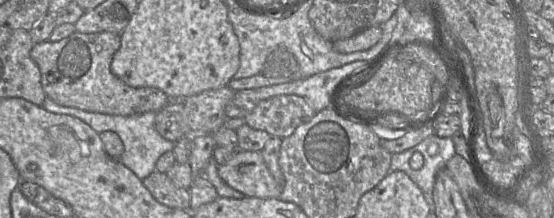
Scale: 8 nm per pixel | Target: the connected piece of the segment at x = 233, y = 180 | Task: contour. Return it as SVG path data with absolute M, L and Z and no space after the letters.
M235 152L228 162L218 165L218 175L246 197L279 199L283 190L270 173L261 152Z

